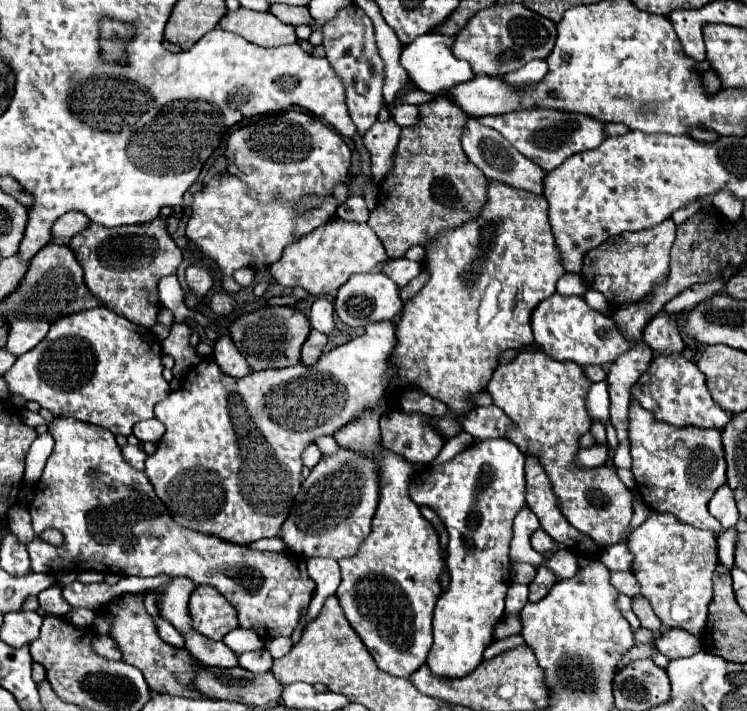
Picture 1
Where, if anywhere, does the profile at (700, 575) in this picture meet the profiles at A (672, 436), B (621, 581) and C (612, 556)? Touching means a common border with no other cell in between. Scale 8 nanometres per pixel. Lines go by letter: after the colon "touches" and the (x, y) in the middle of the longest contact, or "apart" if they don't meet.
A: touches (684, 522)
B: touches (637, 581)
C: touches (631, 555)

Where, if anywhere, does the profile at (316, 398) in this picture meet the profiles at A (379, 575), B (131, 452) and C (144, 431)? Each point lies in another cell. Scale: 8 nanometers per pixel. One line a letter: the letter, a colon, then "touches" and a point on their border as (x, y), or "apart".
A: touches (359, 417)
B: touches (144, 462)
C: touches (164, 427)

